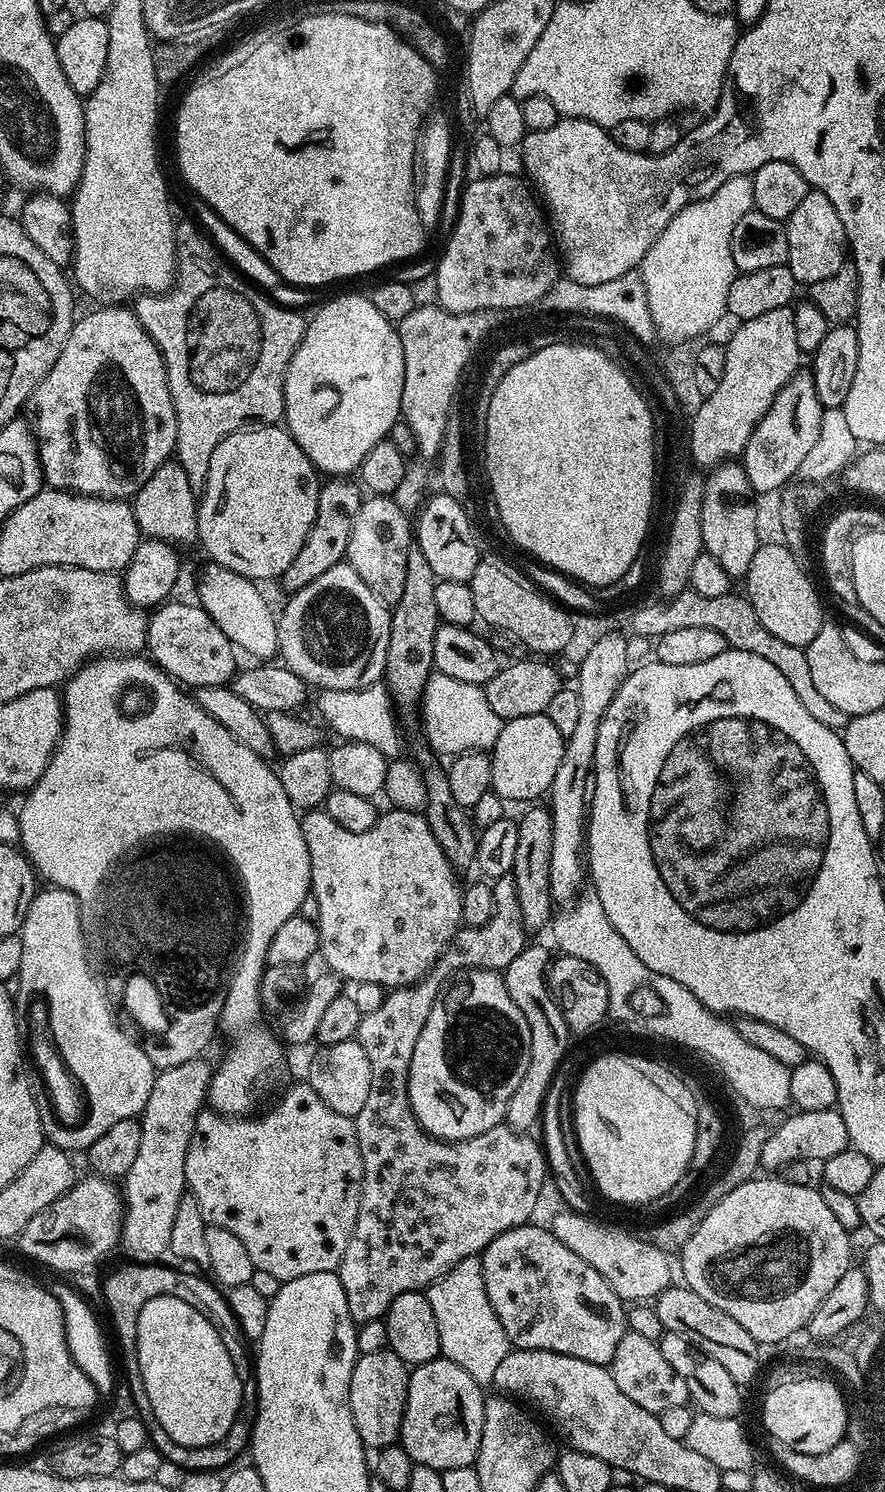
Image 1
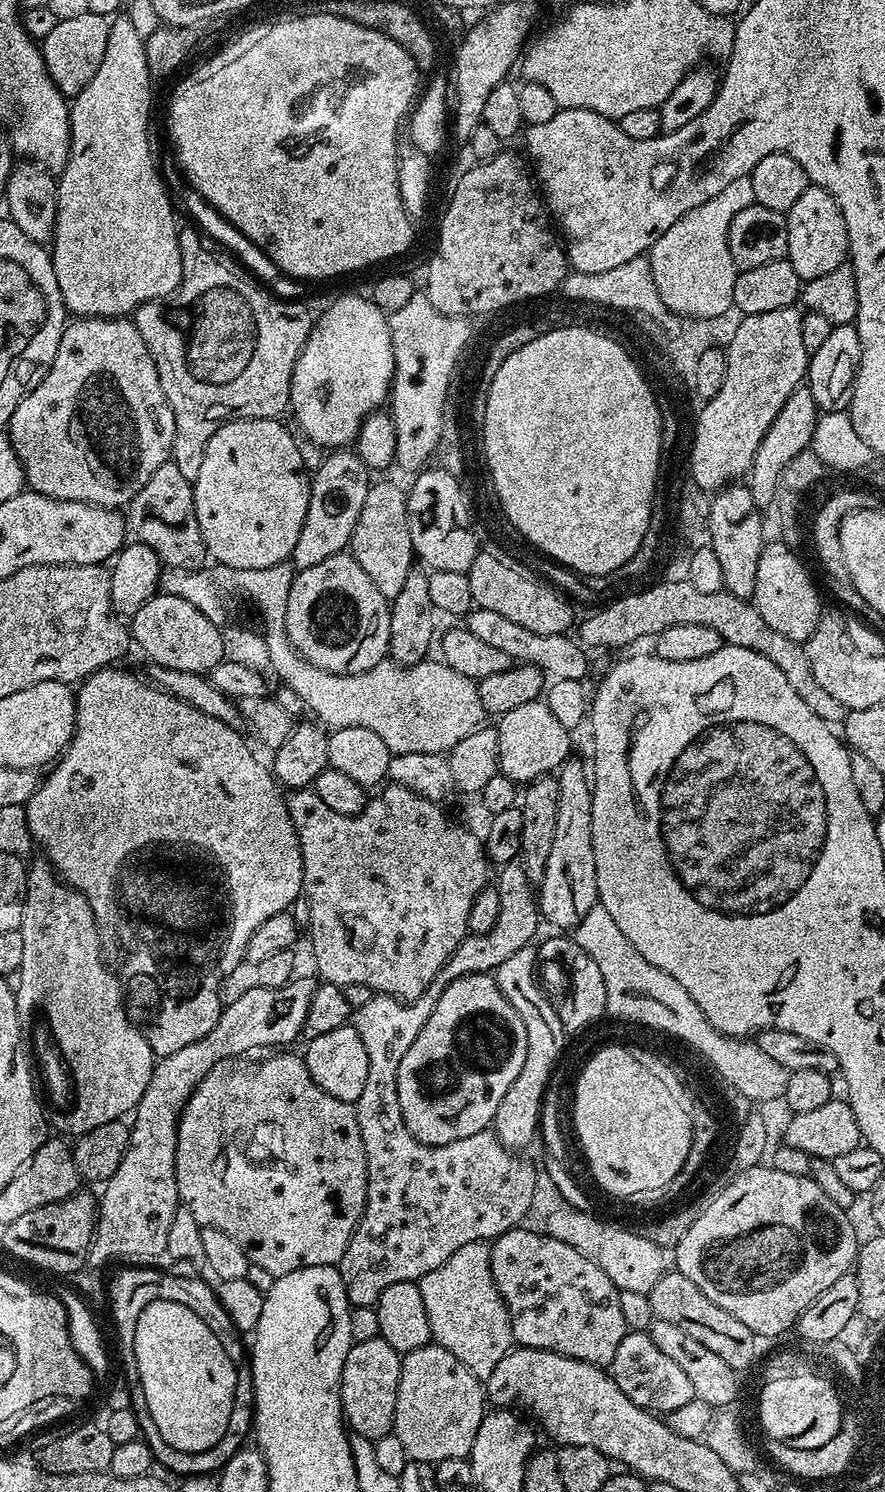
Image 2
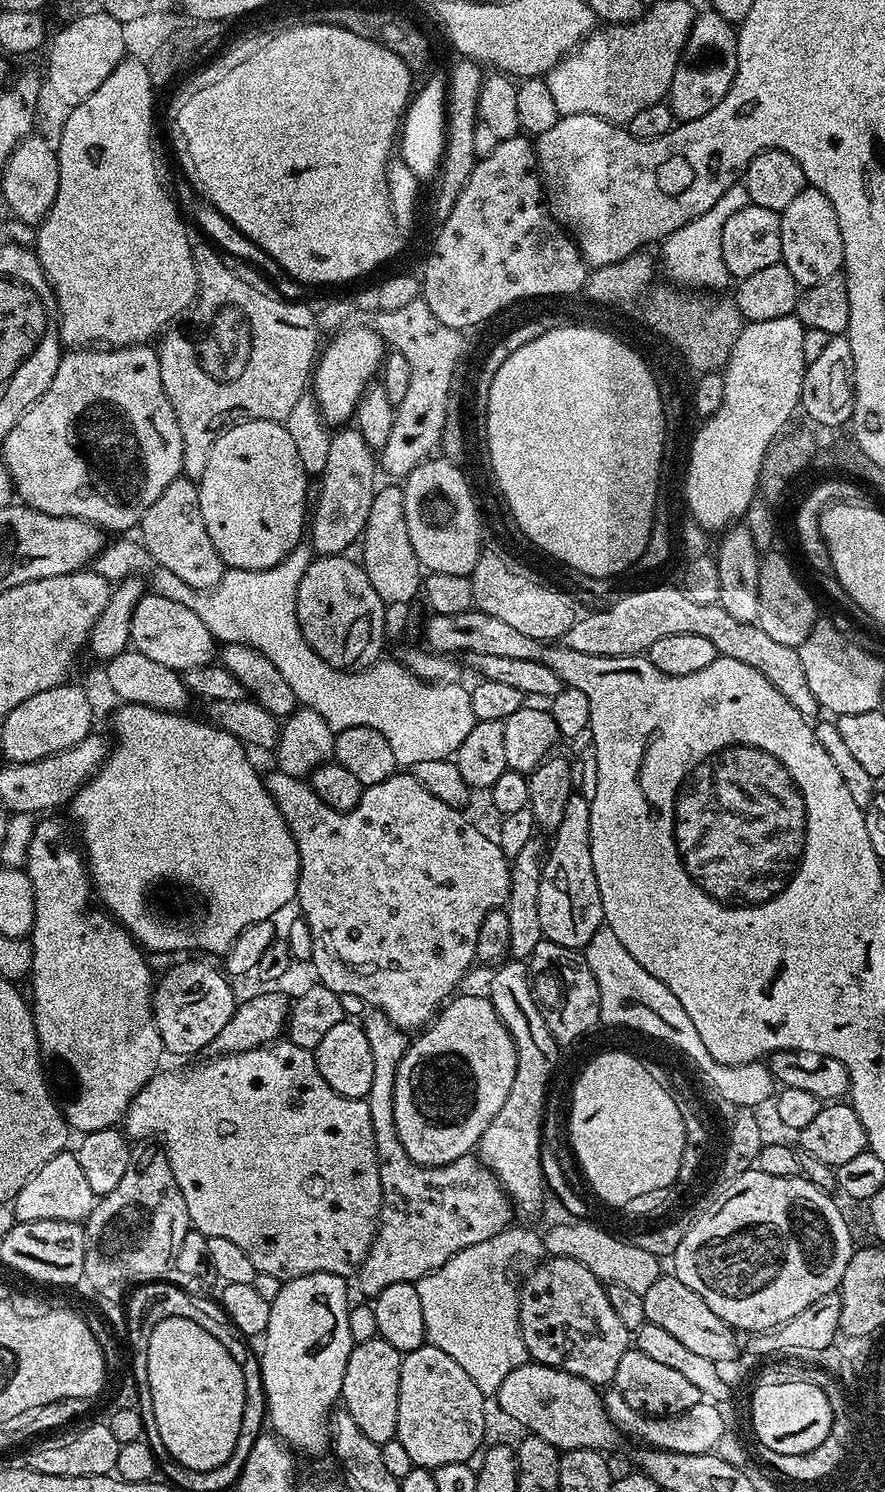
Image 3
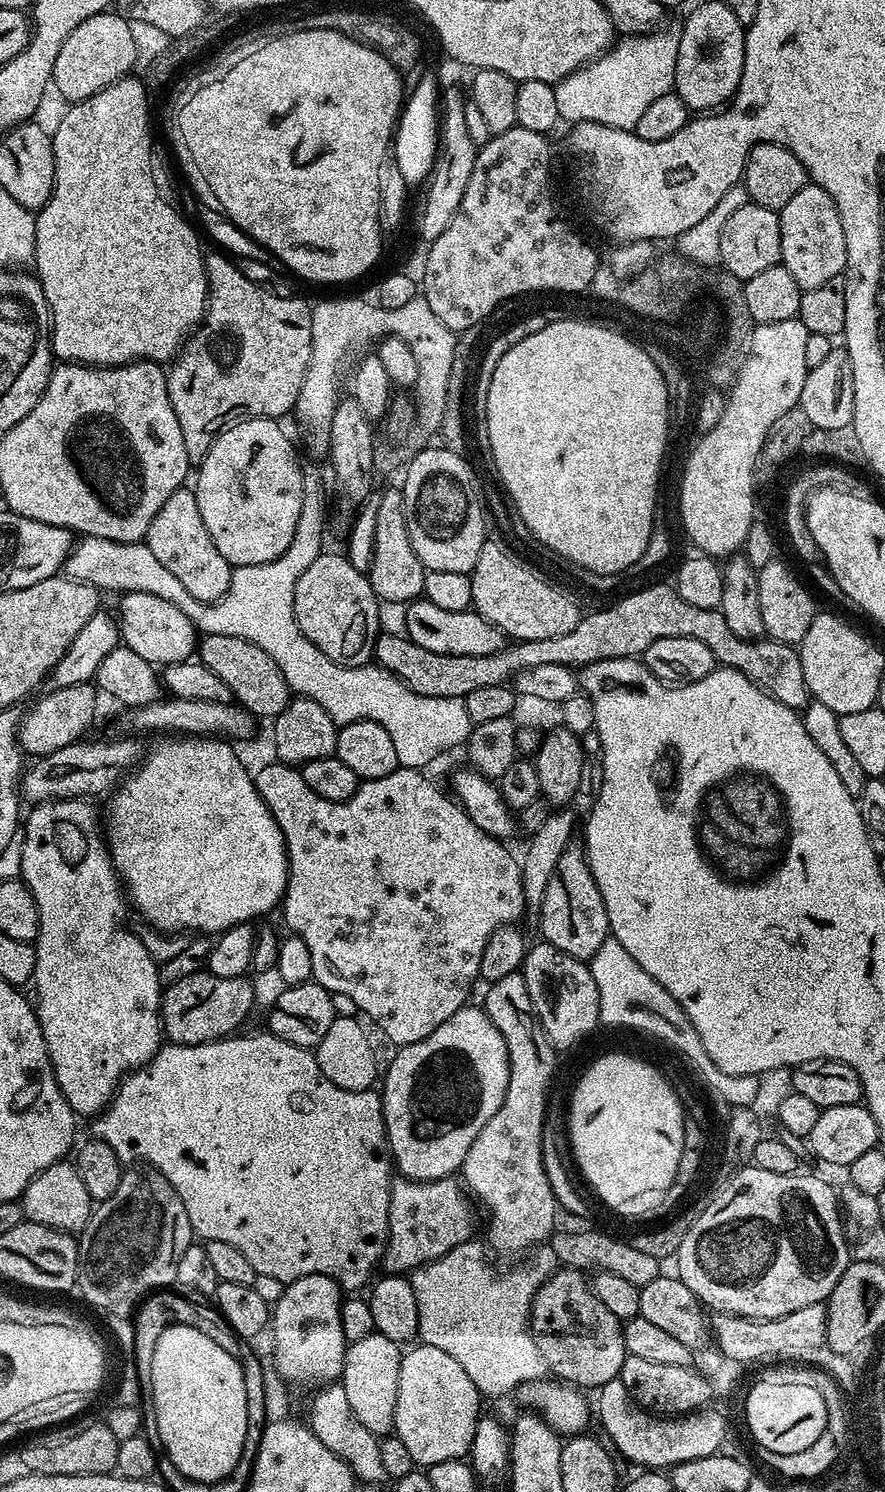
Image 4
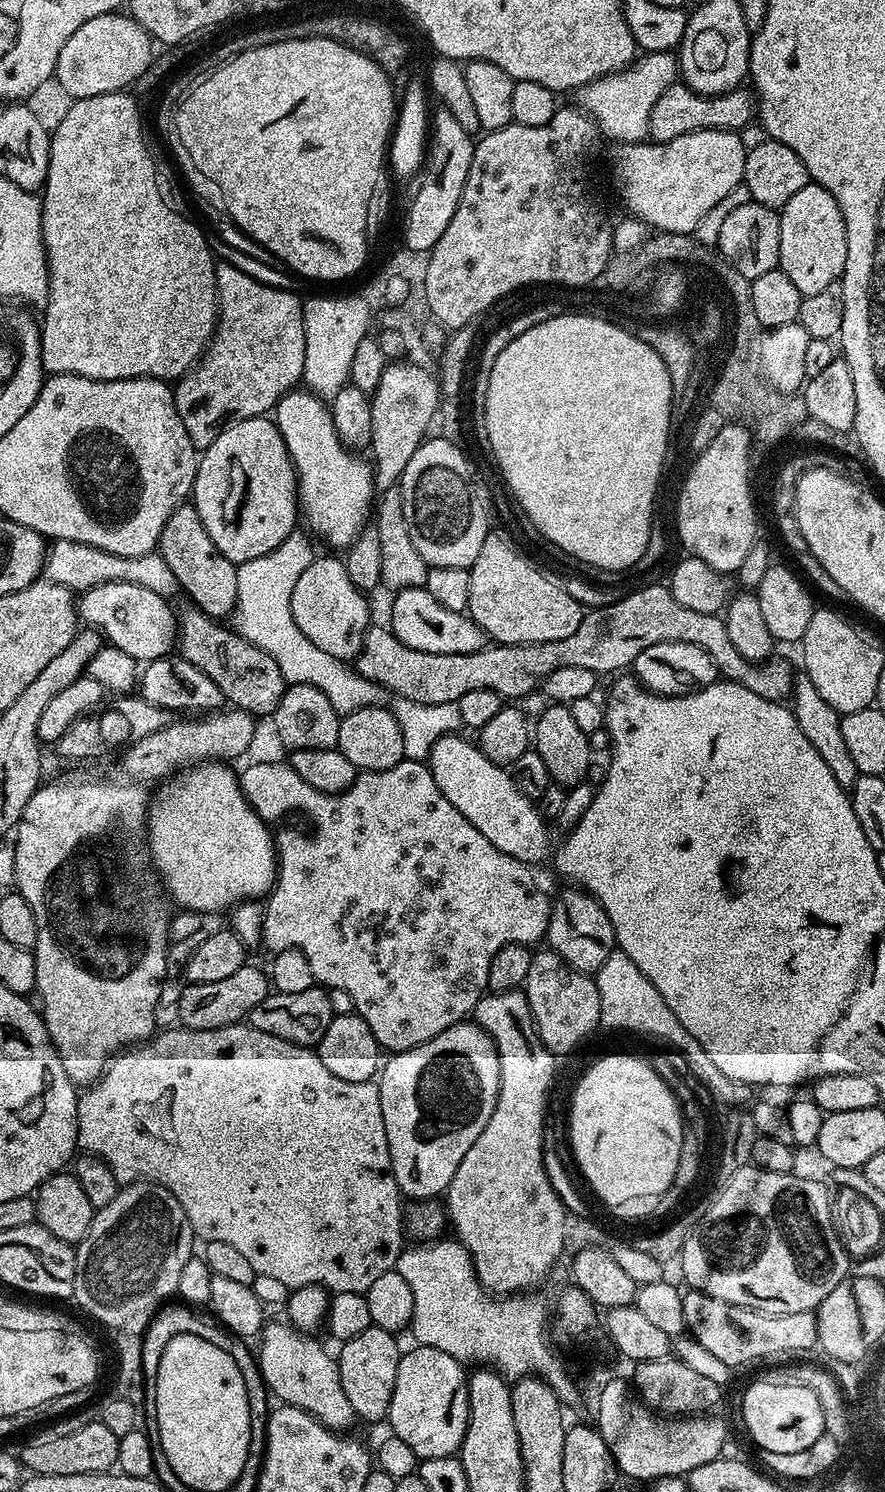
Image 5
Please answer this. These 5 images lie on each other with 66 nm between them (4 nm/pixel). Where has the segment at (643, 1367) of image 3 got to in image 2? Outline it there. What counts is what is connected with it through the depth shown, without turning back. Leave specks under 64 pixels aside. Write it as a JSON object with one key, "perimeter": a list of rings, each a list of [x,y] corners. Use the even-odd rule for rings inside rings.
{"perimeter":[[[629,1331],[618,1344],[610,1365],[612,1381],[634,1402],[634,1406],[644,1408],[653,1414],[675,1414],[682,1410],[696,1395],[690,1378],[682,1370],[679,1359],[667,1356],[644,1332]]]}

